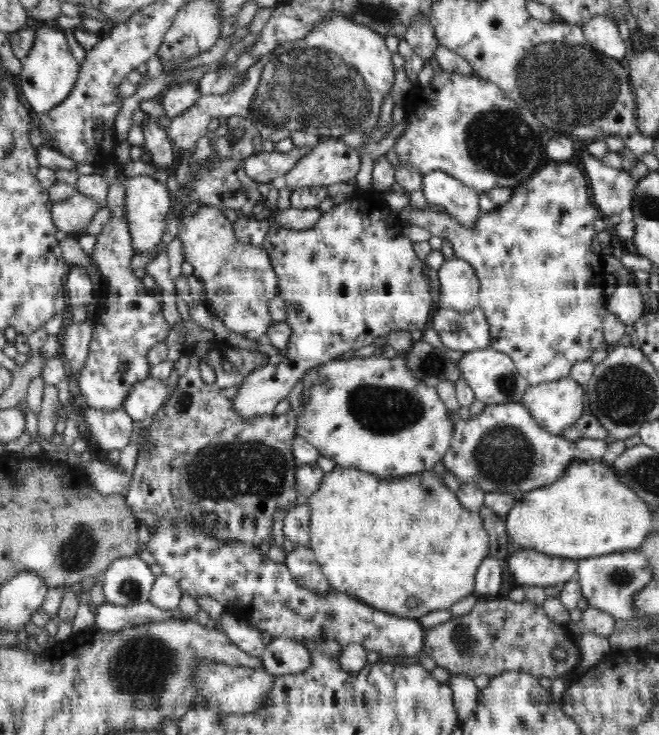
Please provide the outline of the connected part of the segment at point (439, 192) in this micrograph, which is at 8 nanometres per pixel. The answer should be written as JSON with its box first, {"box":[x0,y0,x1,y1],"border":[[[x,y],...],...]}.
{"box":[421,169,481,227],"border":[[[440,169],[423,173],[421,181],[428,205],[444,207],[462,225],[471,227],[477,222],[481,210],[476,189]]]}

